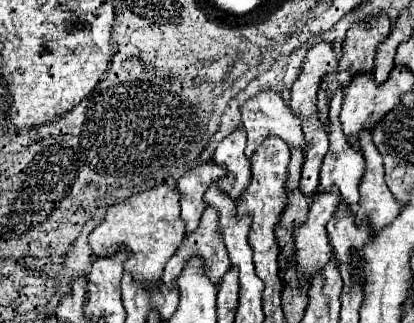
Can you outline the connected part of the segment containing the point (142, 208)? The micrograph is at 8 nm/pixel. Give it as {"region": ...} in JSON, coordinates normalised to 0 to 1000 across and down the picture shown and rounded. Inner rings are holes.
{"region":[[[401,570],[324,601],[304,625],[266,638],[251,687],[213,731],[213,749],[237,799],[266,799],[290,774],[304,774],[304,836],[314,854],[343,879],[377,892],[386,879],[396,817],[425,786],[444,737],[444,687],[435,675],[430,588]]]}

